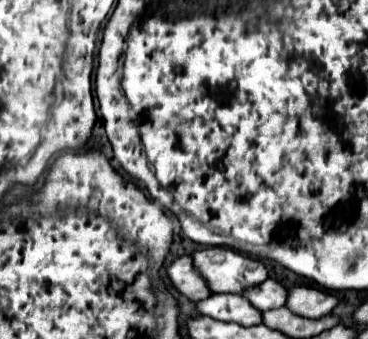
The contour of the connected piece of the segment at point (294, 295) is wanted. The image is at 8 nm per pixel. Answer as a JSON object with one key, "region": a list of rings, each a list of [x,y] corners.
{"region":[[[292,287],[288,289],[286,307],[306,319],[320,319],[328,315],[338,305],[338,299],[330,293],[318,291],[314,287]]]}

